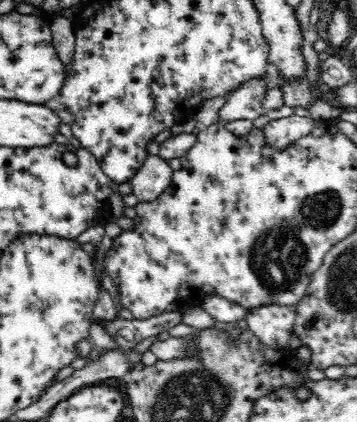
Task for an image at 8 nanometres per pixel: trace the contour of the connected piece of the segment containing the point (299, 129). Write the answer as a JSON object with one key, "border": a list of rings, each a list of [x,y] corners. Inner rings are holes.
{"border":[[[284,117],[270,121],[263,128],[264,142],[277,151],[284,151],[294,145],[302,137],[306,137],[314,130],[317,121],[308,117]]]}

